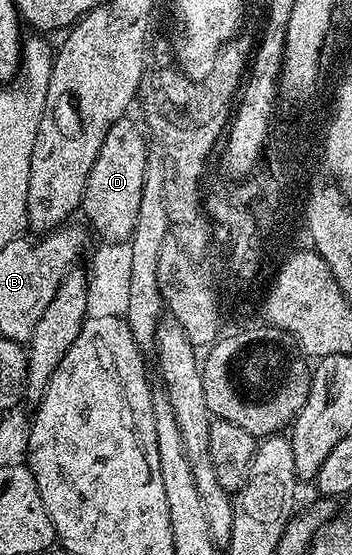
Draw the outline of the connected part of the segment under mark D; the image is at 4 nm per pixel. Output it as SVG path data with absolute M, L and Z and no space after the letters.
M126 117L121 119L115 125L111 125L111 129L107 129L107 137L103 137L103 149L99 149L99 157L95 157L95 165L91 165L91 173L87 177L87 189L83 193L83 201L80 205L80 210L85 211L85 215L89 218L88 226L91 228L93 226L93 231L98 235L100 242L104 243L128 243L130 239L136 233L136 222L139 221L139 207L140 203L143 201L143 191L144 191L144 181L145 174L147 173L147 163L148 163L148 149L146 147L146 136L143 134L142 128L136 127L131 121L132 118Z

